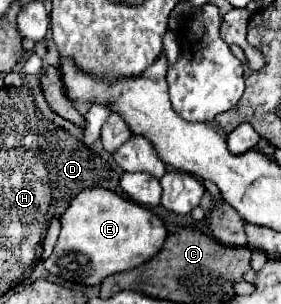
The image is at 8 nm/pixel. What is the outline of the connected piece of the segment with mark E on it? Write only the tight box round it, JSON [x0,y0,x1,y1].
[44,188,166,286]

